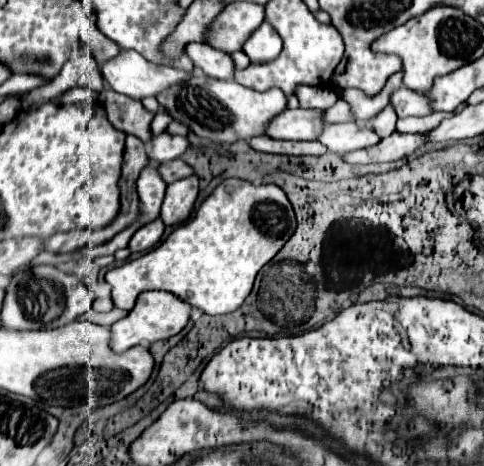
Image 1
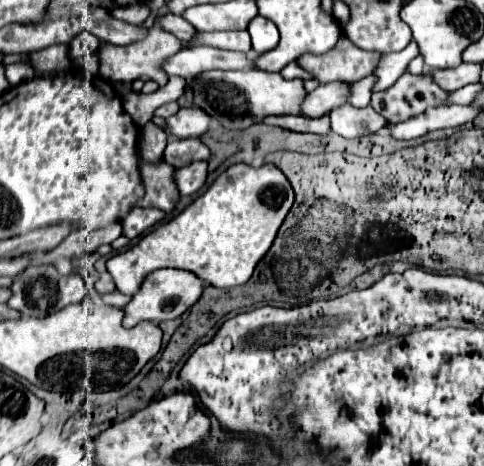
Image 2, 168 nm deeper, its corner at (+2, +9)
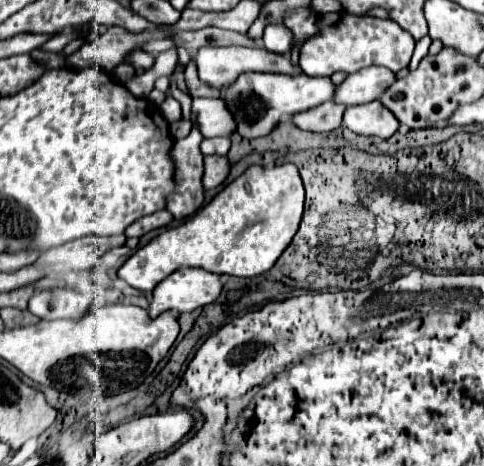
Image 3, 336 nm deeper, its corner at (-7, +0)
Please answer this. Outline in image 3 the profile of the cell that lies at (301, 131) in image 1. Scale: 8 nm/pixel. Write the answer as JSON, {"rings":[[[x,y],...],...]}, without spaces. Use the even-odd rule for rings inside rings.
{"rings":[[[365,67],[365,71],[355,71],[337,87],[335,101],[343,105],[361,105],[381,99],[395,79],[393,71],[385,71],[385,67]]]}

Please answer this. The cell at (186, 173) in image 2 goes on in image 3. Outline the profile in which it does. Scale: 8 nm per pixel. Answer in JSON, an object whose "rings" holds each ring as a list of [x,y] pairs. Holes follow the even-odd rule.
{"rings":[[[207,155],[205,157],[205,175],[203,175],[203,185],[205,189],[213,189],[221,185],[227,175],[229,175],[229,159],[225,155]]]}

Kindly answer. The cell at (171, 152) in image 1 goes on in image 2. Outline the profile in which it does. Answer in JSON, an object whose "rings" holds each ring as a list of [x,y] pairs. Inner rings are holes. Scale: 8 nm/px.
{"rings":[[[180,108],[178,114],[166,120],[164,130],[170,138],[178,138],[178,140],[200,138],[208,130],[210,120],[212,118],[204,114],[200,108]]]}

